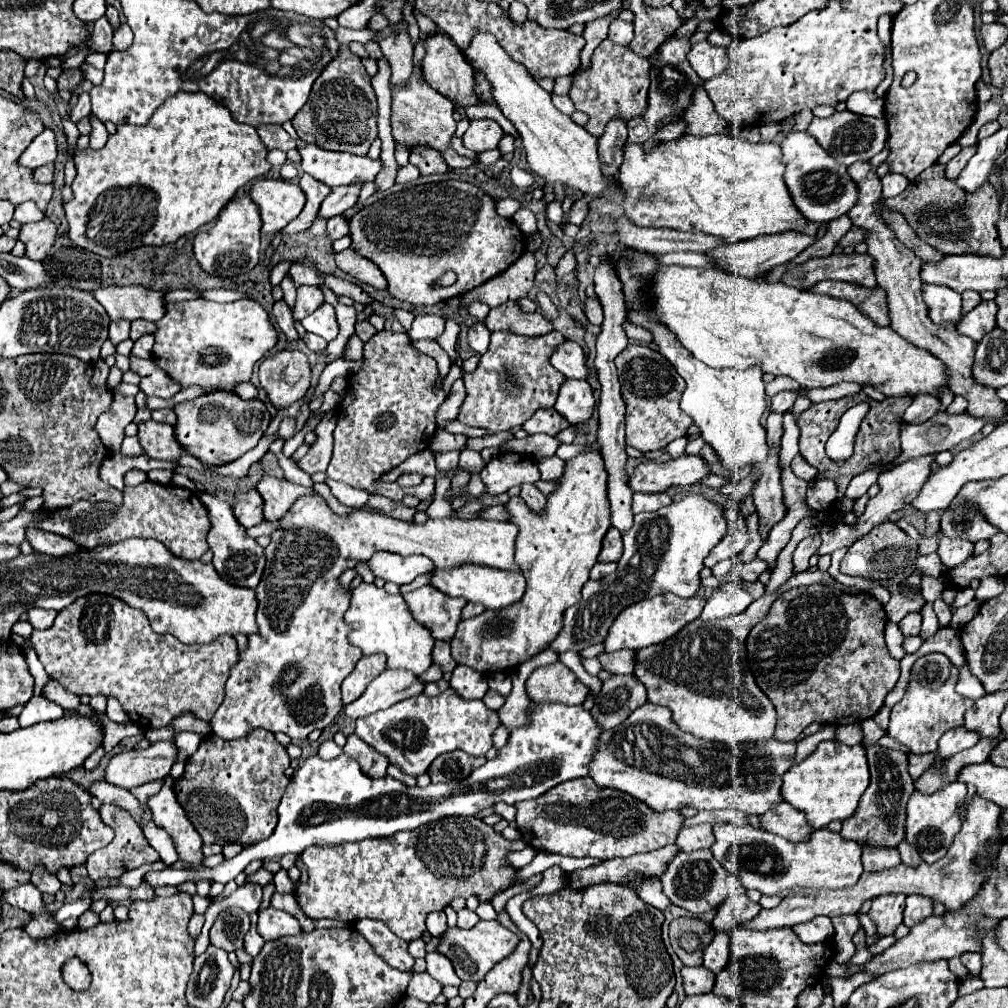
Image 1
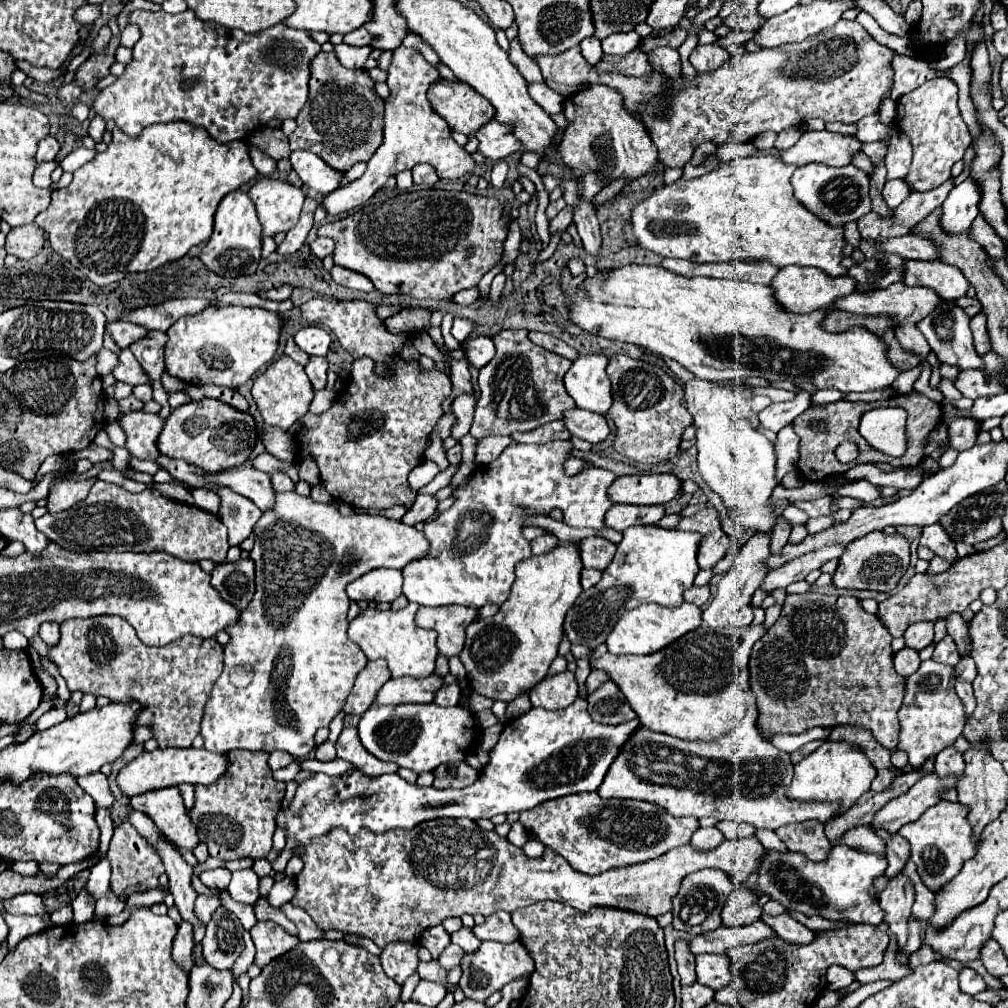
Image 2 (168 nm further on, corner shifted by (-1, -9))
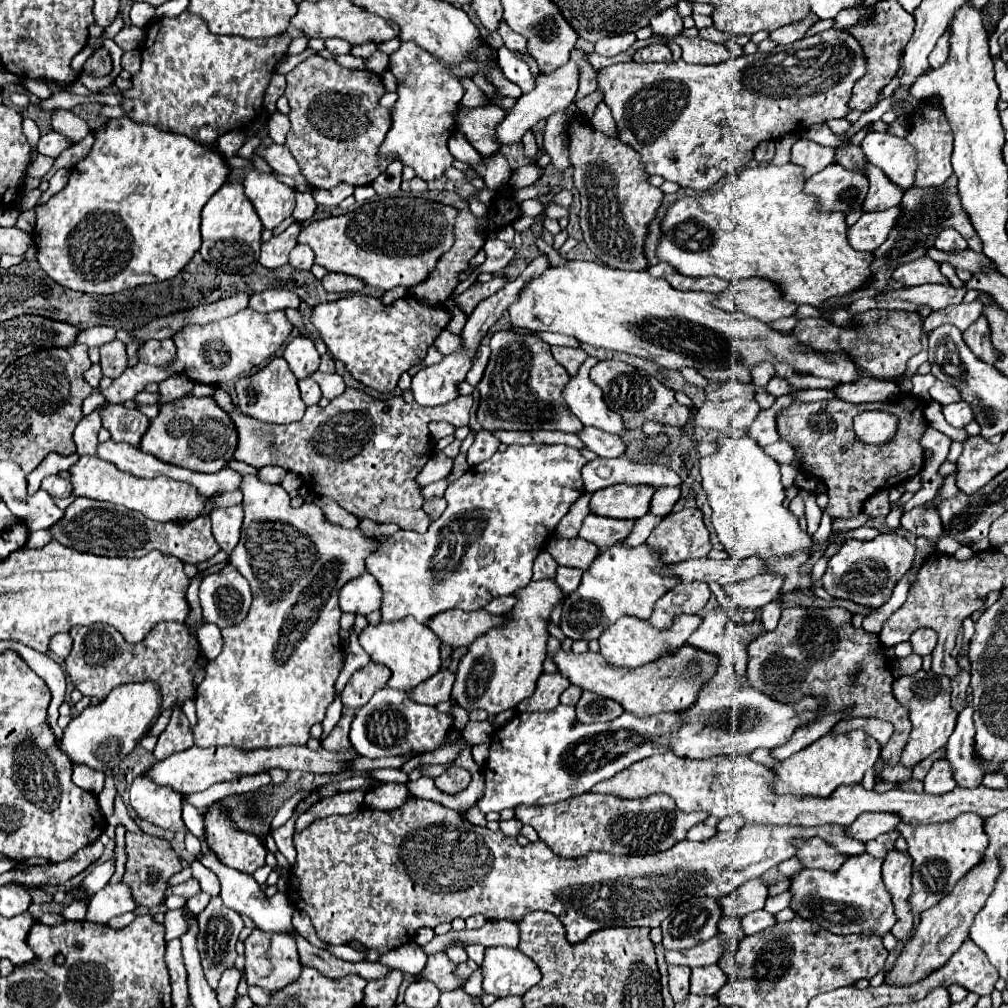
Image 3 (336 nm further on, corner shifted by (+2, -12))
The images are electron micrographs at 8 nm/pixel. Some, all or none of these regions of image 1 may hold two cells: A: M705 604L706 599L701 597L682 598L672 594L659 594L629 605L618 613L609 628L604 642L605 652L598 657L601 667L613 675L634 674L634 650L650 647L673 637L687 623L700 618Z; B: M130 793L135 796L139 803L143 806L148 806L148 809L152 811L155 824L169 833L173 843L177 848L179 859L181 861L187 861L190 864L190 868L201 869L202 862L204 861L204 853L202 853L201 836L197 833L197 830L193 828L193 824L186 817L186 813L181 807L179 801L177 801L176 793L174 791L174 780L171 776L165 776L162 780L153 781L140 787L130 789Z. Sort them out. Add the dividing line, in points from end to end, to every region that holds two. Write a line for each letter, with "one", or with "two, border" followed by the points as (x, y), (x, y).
A: two, border (633, 650), (631, 648), (620, 648), (612, 652), (605, 652)
B: two, border (162, 780), (160, 789), (146, 800), (147, 805)

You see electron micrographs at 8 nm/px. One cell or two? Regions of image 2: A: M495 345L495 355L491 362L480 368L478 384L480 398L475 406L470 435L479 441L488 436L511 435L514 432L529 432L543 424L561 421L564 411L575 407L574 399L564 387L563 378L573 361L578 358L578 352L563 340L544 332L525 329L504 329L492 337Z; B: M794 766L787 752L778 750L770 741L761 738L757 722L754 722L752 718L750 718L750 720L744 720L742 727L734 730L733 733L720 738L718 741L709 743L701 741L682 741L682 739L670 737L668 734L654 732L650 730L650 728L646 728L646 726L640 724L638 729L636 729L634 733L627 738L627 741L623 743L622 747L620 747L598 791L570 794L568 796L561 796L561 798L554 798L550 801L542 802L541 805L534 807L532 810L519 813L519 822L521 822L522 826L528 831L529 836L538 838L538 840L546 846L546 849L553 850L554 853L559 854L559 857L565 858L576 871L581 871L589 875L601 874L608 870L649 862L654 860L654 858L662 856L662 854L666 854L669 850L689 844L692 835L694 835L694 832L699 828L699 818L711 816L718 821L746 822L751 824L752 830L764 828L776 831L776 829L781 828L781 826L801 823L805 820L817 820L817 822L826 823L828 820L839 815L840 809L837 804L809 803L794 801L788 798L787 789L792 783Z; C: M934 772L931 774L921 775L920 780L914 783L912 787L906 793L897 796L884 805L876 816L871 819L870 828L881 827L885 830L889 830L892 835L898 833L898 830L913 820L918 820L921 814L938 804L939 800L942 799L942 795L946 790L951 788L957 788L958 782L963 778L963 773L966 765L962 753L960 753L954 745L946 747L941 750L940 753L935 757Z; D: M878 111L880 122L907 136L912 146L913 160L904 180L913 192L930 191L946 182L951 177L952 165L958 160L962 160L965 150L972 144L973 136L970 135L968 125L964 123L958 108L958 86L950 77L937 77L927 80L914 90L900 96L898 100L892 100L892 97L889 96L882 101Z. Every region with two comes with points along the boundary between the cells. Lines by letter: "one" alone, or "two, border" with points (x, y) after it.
A: two, border (529, 331), (527, 336), (534, 343), (549, 351), (568, 357), (572, 361)
B: two, border (597, 791), (605, 798), (640, 799), (655, 804), (672, 815), (692, 816), (697, 819)
C: two, border (935, 770), (939, 775), (950, 773), (962, 775)
D: two, border (895, 100), (895, 116), (890, 127)

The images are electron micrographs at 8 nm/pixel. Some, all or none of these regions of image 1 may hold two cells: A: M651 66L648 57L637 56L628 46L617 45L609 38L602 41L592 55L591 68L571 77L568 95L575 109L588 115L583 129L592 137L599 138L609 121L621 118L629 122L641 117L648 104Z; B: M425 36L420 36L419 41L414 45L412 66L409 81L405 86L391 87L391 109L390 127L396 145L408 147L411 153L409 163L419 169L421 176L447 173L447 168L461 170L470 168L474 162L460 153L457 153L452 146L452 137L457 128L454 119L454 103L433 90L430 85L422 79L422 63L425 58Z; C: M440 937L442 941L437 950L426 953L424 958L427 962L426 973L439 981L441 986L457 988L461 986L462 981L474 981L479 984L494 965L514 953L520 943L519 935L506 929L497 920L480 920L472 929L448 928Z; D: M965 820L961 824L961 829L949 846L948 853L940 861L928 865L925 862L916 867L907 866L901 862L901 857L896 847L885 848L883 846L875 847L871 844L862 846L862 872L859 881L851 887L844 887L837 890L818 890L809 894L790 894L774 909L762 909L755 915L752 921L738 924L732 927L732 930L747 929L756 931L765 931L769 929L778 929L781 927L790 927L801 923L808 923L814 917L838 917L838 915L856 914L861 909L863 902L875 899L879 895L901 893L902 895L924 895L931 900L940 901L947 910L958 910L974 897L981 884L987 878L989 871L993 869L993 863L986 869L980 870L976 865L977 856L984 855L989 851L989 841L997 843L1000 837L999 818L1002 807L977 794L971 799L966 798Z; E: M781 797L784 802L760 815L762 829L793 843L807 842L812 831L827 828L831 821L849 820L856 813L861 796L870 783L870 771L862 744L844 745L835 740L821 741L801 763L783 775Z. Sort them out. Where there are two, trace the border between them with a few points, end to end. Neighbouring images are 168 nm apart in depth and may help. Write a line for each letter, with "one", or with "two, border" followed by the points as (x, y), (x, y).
A: one
B: two, border (411, 150), (420, 145), (433, 148), (441, 155), (447, 167)
C: two, border (435, 951), (442, 952), (449, 959), (454, 972), (462, 980)
D: two, border (901, 864), (879, 871), (864, 871)
E: two, border (784, 802), (786, 801), (794, 808), (798, 808), (805, 815), (808, 825), (813, 830)

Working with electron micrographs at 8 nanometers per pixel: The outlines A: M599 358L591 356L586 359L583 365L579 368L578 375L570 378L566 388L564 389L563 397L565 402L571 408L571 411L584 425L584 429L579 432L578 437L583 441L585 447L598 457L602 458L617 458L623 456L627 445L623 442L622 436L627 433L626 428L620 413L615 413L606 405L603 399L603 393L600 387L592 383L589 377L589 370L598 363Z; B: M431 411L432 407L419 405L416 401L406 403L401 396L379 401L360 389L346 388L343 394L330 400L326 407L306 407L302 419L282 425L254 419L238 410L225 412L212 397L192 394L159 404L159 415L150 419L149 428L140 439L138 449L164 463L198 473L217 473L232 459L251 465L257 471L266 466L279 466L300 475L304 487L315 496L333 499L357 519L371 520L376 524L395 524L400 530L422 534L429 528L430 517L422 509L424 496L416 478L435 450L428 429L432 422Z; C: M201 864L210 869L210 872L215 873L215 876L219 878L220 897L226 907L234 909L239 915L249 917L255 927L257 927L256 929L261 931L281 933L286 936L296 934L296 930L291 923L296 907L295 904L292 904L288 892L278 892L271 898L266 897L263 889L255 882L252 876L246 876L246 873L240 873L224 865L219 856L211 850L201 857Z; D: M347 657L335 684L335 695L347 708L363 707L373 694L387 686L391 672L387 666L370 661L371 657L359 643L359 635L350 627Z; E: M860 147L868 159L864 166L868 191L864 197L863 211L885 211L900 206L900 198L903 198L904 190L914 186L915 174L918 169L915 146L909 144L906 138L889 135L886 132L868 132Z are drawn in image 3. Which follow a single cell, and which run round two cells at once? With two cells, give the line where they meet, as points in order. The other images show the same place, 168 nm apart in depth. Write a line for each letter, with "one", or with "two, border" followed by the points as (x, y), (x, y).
A: two, border (584, 427), (600, 428), (603, 431), (618, 434), (621, 437)
B: two, border (226, 412), (237, 434), (235, 448), (231, 453), (233, 458)
C: one
D: two, border (370, 661), (358, 668), (350, 676), (339, 694), (340, 696)
E: two, border (868, 162), (874, 164), (892, 183), (903, 190)

